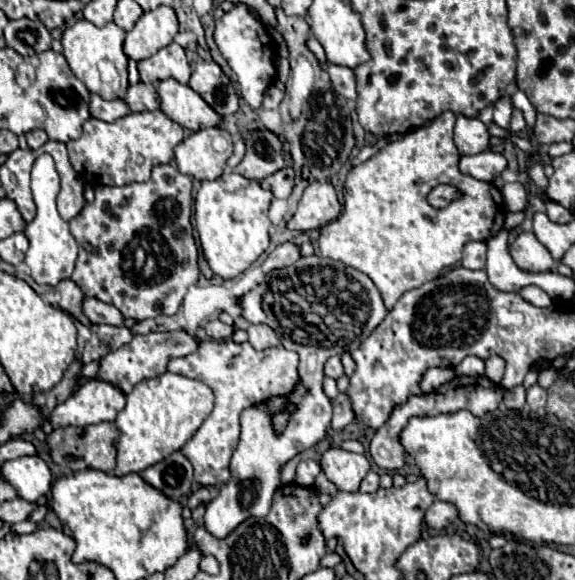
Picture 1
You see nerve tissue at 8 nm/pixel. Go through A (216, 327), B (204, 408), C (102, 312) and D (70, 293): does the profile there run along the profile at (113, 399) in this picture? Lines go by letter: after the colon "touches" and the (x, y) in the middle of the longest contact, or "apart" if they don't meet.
A: apart
B: touches (121, 409)
C: apart
D: apart

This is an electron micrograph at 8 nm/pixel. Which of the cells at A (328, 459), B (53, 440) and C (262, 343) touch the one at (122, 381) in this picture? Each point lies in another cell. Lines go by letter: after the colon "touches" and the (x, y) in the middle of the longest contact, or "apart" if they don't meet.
A: apart
B: apart
C: apart

